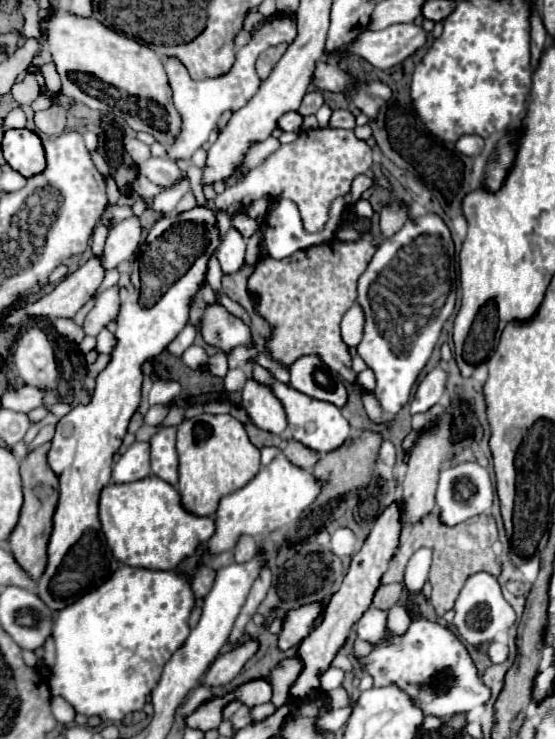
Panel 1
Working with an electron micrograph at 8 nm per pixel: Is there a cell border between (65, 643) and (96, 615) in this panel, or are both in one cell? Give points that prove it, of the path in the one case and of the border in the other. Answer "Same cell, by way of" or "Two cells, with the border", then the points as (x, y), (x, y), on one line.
Same cell, by way of (82, 632)

